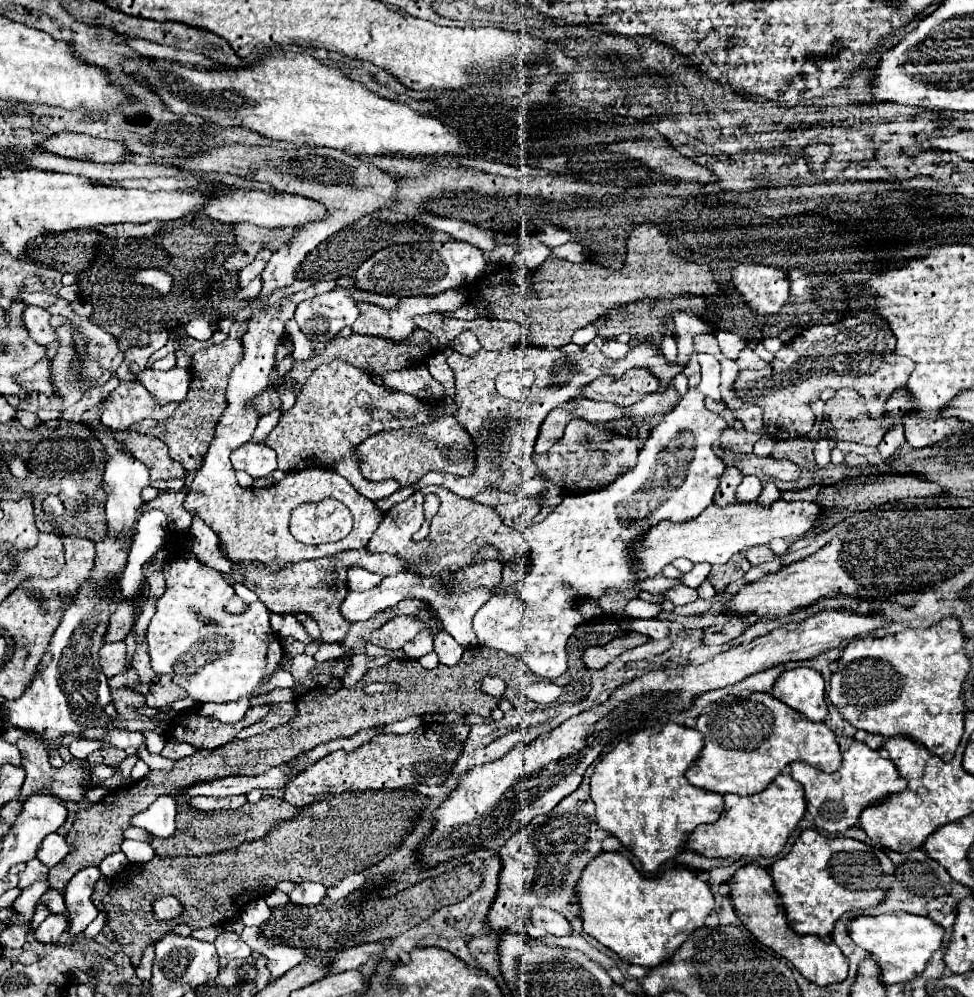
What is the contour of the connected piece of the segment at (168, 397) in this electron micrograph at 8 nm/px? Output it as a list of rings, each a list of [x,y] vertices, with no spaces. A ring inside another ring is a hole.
[[[177,366],[165,372],[145,368],[141,372],[135,373],[135,376],[141,379],[143,387],[159,403],[167,403],[167,401],[179,403],[183,401],[183,397],[187,397],[187,389],[191,385],[189,369],[179,369]]]

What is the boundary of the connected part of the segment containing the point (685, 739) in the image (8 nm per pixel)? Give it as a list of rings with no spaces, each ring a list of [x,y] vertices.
[[[674,722],[649,723],[628,739],[619,741],[603,761],[597,763],[595,773],[591,775],[591,799],[595,801],[597,823],[601,829],[615,835],[625,849],[639,857],[647,873],[655,873],[663,863],[673,859],[685,849],[685,843],[691,831],[707,821],[717,821],[723,811],[723,795],[697,789],[685,779],[687,765],[691,765],[703,749],[703,735],[697,729],[677,725]]]

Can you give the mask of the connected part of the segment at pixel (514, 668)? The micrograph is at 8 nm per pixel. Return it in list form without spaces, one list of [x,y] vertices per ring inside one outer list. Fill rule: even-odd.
[[[475,647],[475,649],[467,649],[463,653],[461,661],[453,667],[439,665],[433,671],[427,671],[419,665],[419,661],[389,661],[379,669],[371,669],[355,687],[351,687],[351,689],[341,687],[335,695],[327,695],[323,687],[311,689],[309,693],[305,693],[303,697],[299,697],[295,701],[297,715],[289,723],[285,723],[277,729],[271,729],[263,735],[255,735],[249,739],[233,739],[227,745],[221,745],[219,749],[197,749],[191,757],[175,761],[173,771],[169,771],[169,773],[167,771],[151,771],[143,781],[137,781],[135,785],[125,787],[125,789],[117,789],[117,791],[109,793],[103,801],[77,811],[71,831],[65,835],[65,839],[69,843],[73,843],[75,847],[59,865],[51,867],[49,879],[47,879],[49,887],[63,891],[67,881],[71,881],[71,877],[79,869],[89,867],[89,865],[99,865],[107,855],[119,851],[119,847],[125,839],[123,831],[127,827],[131,827],[131,817],[145,811],[161,795],[173,797],[177,807],[183,807],[183,805],[189,805],[189,799],[191,799],[189,795],[185,795],[185,789],[189,789],[189,785],[213,781],[219,777],[231,777],[231,775],[259,775],[271,767],[291,761],[293,757],[297,757],[321,743],[333,741],[337,737],[351,737],[351,735],[359,733],[361,729],[401,721],[411,715],[455,711],[459,715],[475,713],[481,717],[489,717],[489,711],[497,709],[501,699],[507,699],[515,707],[529,709],[529,711],[545,709],[545,705],[533,703],[525,697],[525,689],[531,683],[535,683],[535,675],[533,673],[527,675],[523,661],[519,661],[507,653],[499,653],[497,649]],[[485,677],[503,679],[507,683],[505,695],[493,697],[493,695],[483,693],[481,683]],[[373,681],[399,683],[401,691],[391,693],[391,695],[365,695],[363,685],[373,683]]]

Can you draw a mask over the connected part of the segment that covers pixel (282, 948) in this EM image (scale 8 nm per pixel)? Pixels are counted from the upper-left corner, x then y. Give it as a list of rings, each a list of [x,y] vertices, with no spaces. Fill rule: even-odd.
[[[245,927],[241,933],[243,941],[255,949],[257,953],[265,955],[267,967],[271,971],[271,979],[277,979],[285,975],[289,969],[299,965],[305,959],[305,947],[293,947],[287,941],[279,941],[275,937],[269,937],[263,933],[261,927]]]

